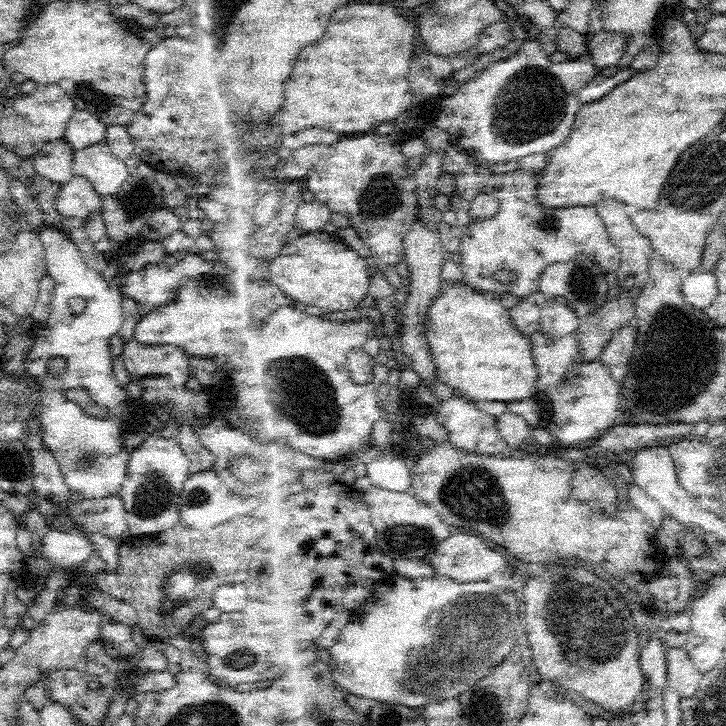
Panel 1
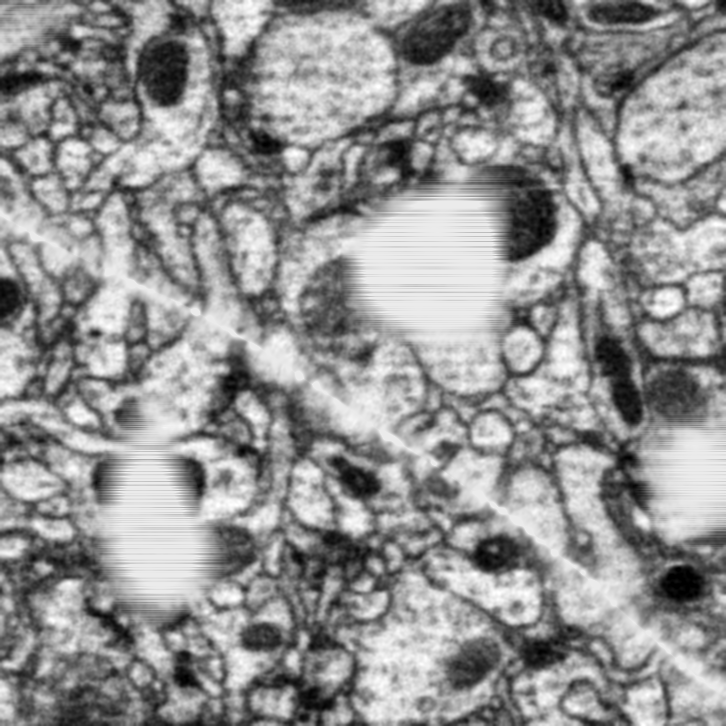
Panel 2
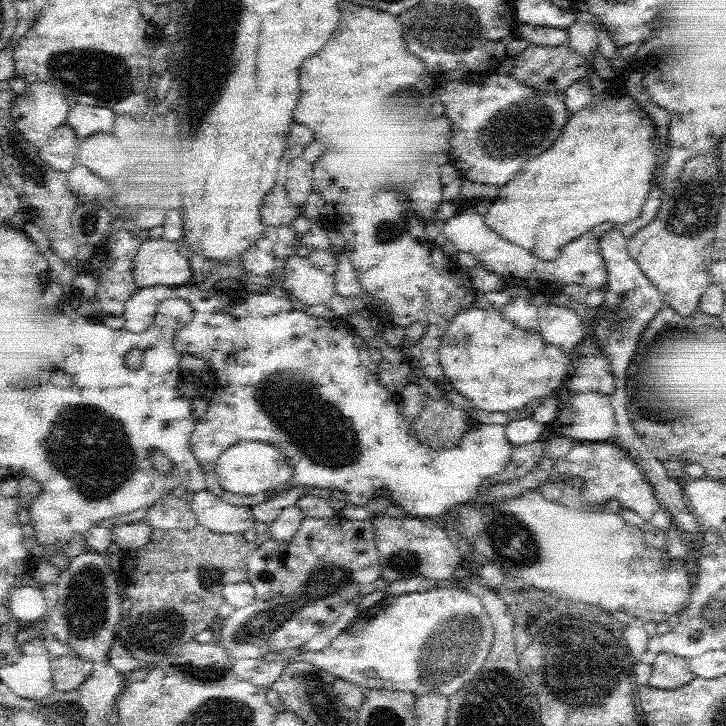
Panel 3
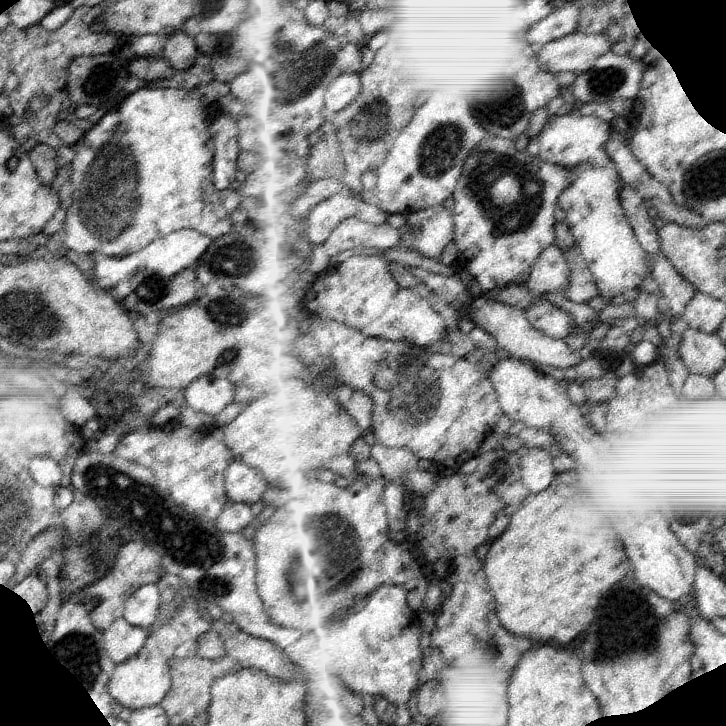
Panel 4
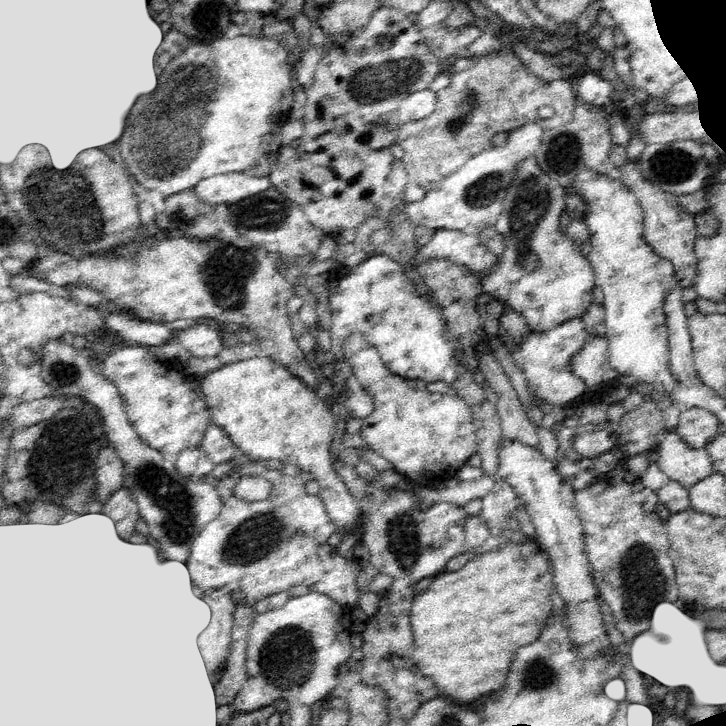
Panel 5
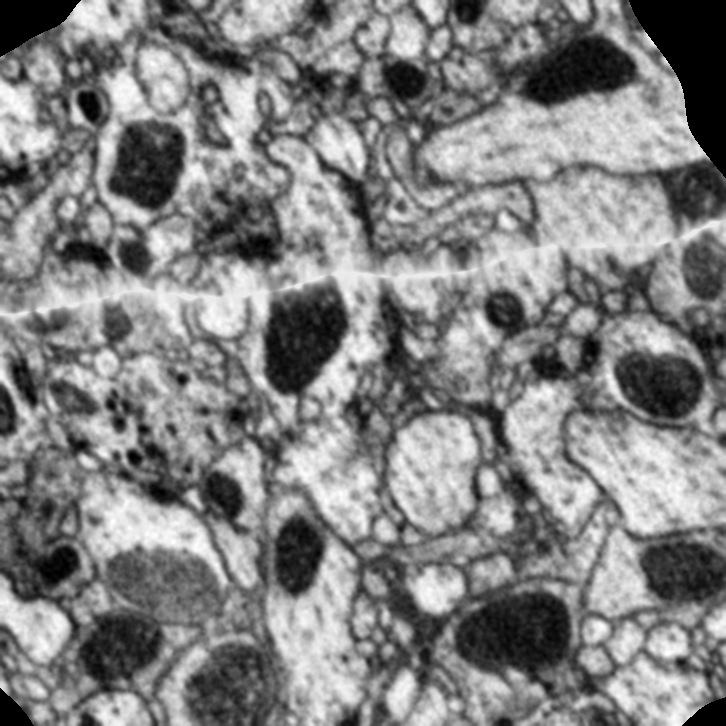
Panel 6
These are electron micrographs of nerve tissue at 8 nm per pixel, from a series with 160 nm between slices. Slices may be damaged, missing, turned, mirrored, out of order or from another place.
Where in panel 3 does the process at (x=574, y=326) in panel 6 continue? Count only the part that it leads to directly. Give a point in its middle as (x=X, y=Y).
(x=435, y=137)

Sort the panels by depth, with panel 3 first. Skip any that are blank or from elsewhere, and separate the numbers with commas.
3, 6, 1, 5, 4, 2

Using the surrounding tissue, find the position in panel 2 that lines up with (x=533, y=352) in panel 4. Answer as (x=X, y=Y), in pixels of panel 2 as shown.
(x=217, y=260)

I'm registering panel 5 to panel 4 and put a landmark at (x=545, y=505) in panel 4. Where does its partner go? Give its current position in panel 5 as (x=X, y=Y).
(x=494, y=560)

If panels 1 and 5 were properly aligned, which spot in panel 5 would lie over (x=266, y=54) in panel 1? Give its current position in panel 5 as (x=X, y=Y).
(x=553, y=616)

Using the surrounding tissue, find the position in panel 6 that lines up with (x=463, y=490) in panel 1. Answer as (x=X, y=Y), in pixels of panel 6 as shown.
(x=301, y=517)

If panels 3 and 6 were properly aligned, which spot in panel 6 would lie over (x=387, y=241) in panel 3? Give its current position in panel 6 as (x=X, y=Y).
(x=487, y=323)

